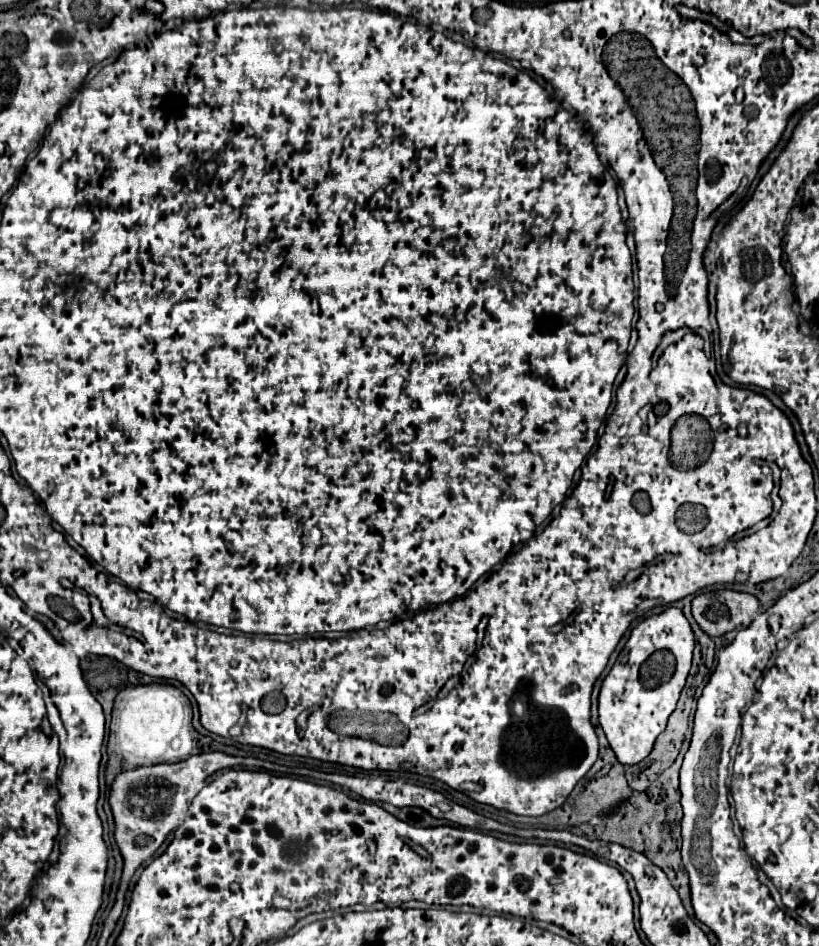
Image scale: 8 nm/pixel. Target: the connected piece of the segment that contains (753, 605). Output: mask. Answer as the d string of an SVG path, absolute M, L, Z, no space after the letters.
M721 589L721 591L715 591L715 593L705 591L705 593L699 593L693 599L693 617L699 623L699 627L711 637L729 633L737 627L748 626L758 613L759 601L755 595L733 591L733 589Z

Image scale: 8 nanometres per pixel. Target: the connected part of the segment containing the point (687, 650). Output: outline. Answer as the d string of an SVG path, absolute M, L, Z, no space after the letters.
M669 607L659 615L651 615L631 631L621 653L623 667L613 667L607 673L599 693L599 725L623 765L635 765L645 759L657 735L667 727L667 717L673 713L685 687L693 649L695 635L679 607Z

